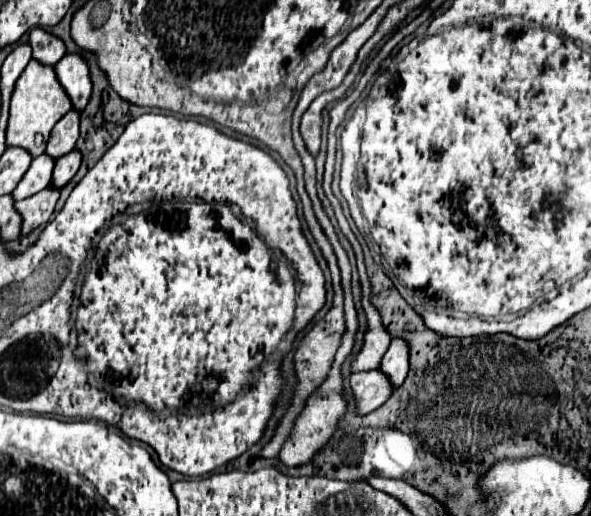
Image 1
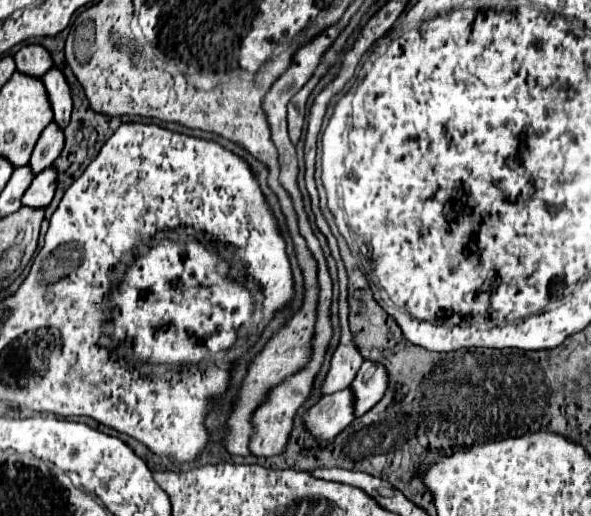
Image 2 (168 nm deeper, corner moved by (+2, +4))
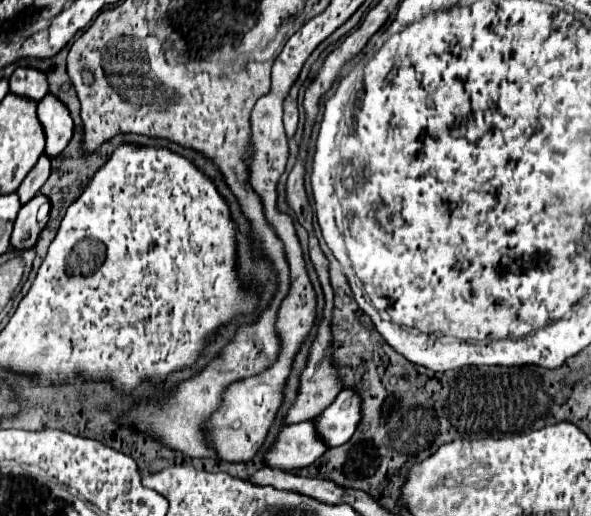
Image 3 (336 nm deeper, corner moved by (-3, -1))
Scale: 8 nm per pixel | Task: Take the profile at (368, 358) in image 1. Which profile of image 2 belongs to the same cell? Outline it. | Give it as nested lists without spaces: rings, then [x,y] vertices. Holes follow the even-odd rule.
[[[350,327],[342,329],[342,339],[340,339],[338,351],[332,355],[332,365],[322,389],[328,389],[328,393],[334,393],[344,387],[350,387],[362,363],[364,363],[364,357],[360,355],[360,349],[354,343],[354,335]]]

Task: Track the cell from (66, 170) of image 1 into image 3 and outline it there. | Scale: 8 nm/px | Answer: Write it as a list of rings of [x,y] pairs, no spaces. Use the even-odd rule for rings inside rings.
[[[37,194],[37,200],[31,200],[29,204],[21,206],[19,216],[15,220],[13,234],[11,234],[11,248],[17,252],[33,248],[39,232],[47,224],[47,216],[49,216],[49,200],[45,200],[45,196],[41,196],[41,194]],[[25,232],[29,232],[31,238],[23,242]]]

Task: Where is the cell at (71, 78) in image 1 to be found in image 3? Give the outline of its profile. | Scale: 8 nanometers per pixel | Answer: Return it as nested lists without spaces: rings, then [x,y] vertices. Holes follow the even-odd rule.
[[[47,94],[45,100],[37,104],[37,118],[45,132],[45,156],[59,156],[73,136],[73,120],[69,116],[69,110]]]

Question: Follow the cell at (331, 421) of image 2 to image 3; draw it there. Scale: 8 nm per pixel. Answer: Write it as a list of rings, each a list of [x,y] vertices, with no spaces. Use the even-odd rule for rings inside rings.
[[[313,420],[287,426],[279,432],[273,446],[267,448],[261,456],[261,462],[267,468],[277,470],[297,470],[311,466],[317,458],[323,456],[327,448],[313,436]]]

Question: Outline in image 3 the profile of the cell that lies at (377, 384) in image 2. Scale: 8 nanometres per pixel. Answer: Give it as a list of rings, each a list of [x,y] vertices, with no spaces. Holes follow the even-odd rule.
[[[341,390],[333,404],[329,404],[317,418],[313,418],[317,438],[327,448],[345,444],[353,436],[357,420],[361,420],[359,408],[357,394],[353,390]]]

